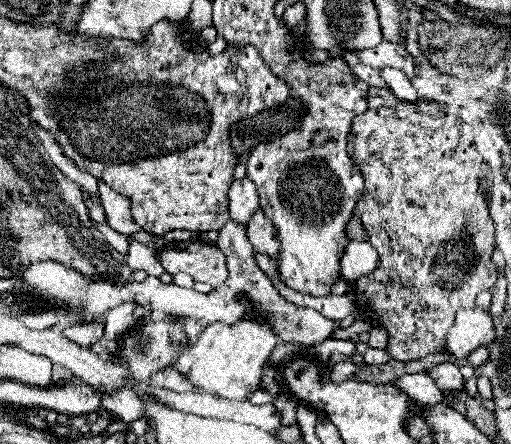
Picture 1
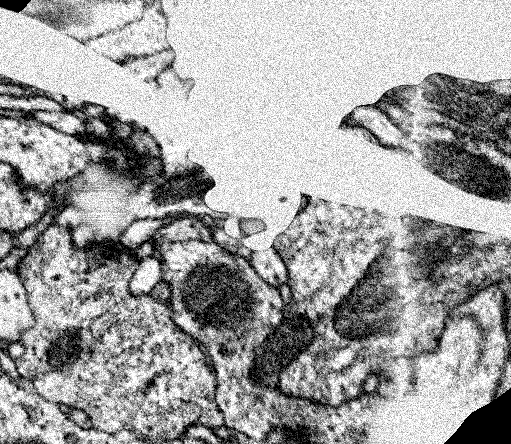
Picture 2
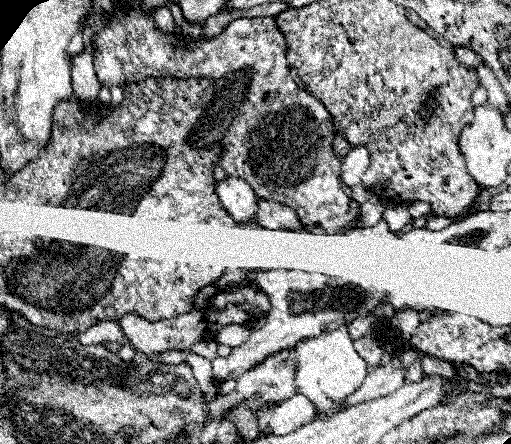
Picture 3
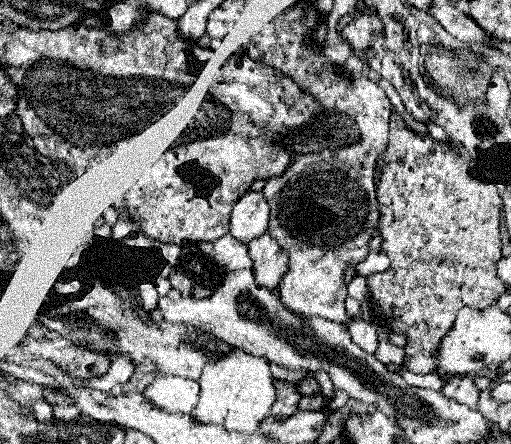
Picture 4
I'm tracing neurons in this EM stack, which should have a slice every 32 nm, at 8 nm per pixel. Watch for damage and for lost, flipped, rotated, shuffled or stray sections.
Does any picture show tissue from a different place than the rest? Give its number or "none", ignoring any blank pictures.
none

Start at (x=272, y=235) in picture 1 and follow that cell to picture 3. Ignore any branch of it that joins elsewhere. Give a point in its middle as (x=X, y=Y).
(x=274, y=216)

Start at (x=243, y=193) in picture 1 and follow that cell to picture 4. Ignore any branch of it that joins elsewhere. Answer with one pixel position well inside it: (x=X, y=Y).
(x=250, y=217)

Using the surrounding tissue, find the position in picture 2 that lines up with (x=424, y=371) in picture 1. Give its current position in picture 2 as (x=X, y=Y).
(x=22, y=235)

